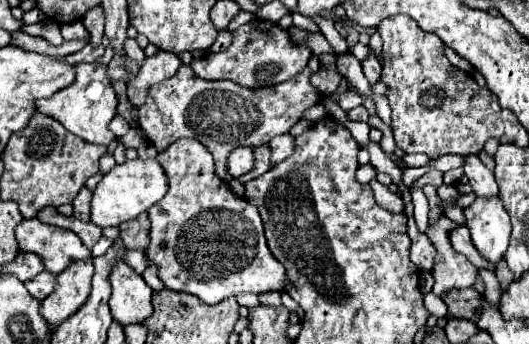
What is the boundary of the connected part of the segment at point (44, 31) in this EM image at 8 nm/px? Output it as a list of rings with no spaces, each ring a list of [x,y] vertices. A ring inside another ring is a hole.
[[[49,22],[46,24],[24,24],[20,30],[32,36],[42,37],[51,44],[59,46],[62,44],[63,38],[61,37],[60,29],[58,27],[58,23]]]

